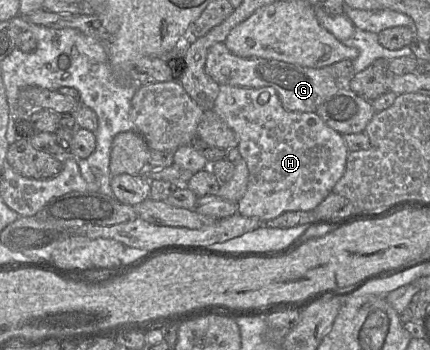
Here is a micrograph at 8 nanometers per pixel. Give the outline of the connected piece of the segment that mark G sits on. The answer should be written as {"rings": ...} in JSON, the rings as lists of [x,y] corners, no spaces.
{"rings":[[[224,42],[215,43],[209,48],[205,71],[219,85],[272,87],[284,109],[298,112],[316,112],[318,107],[338,90],[341,83],[345,83],[338,79],[332,65],[309,68],[274,59],[243,58],[230,52]]]}

